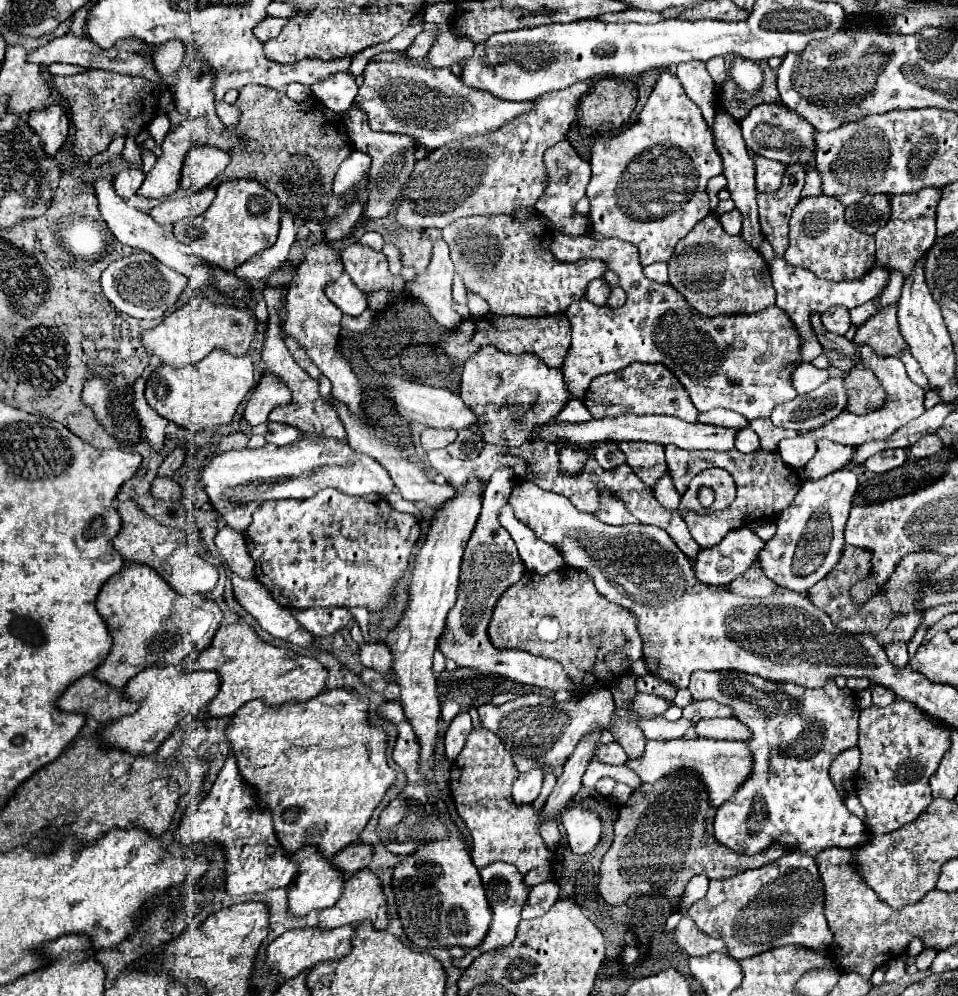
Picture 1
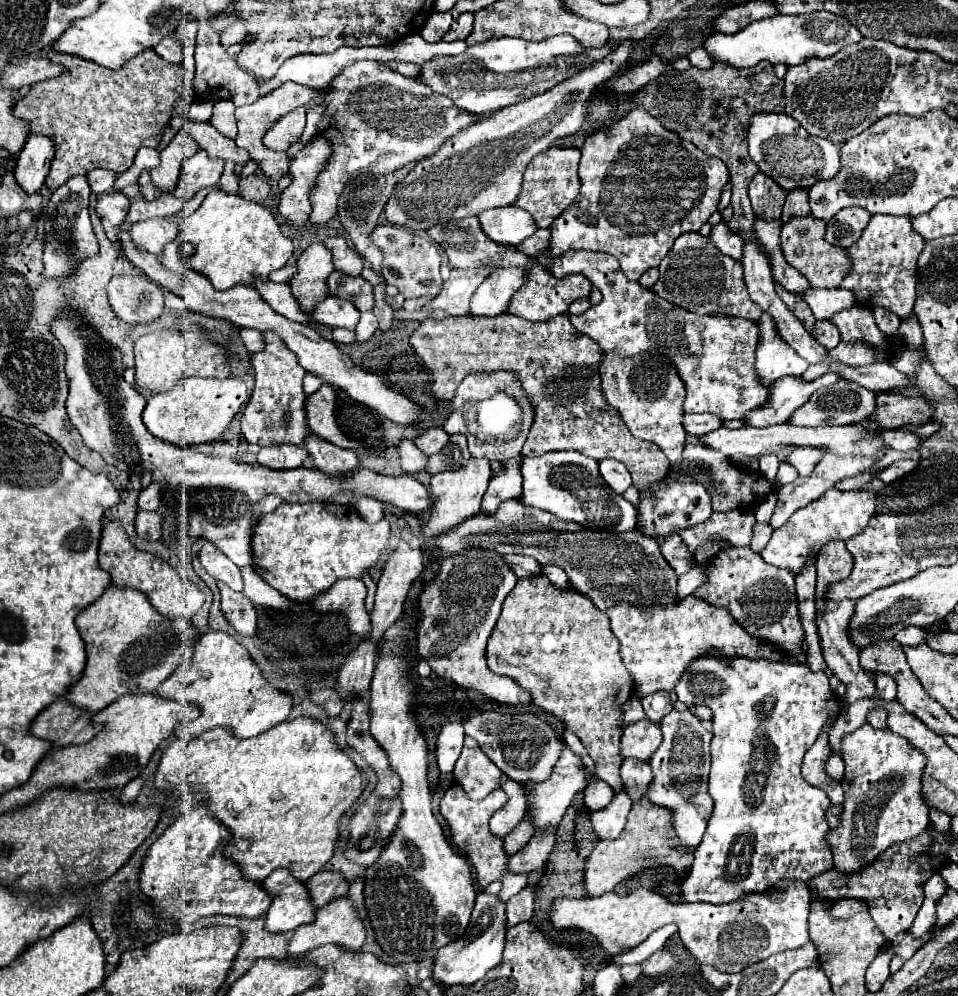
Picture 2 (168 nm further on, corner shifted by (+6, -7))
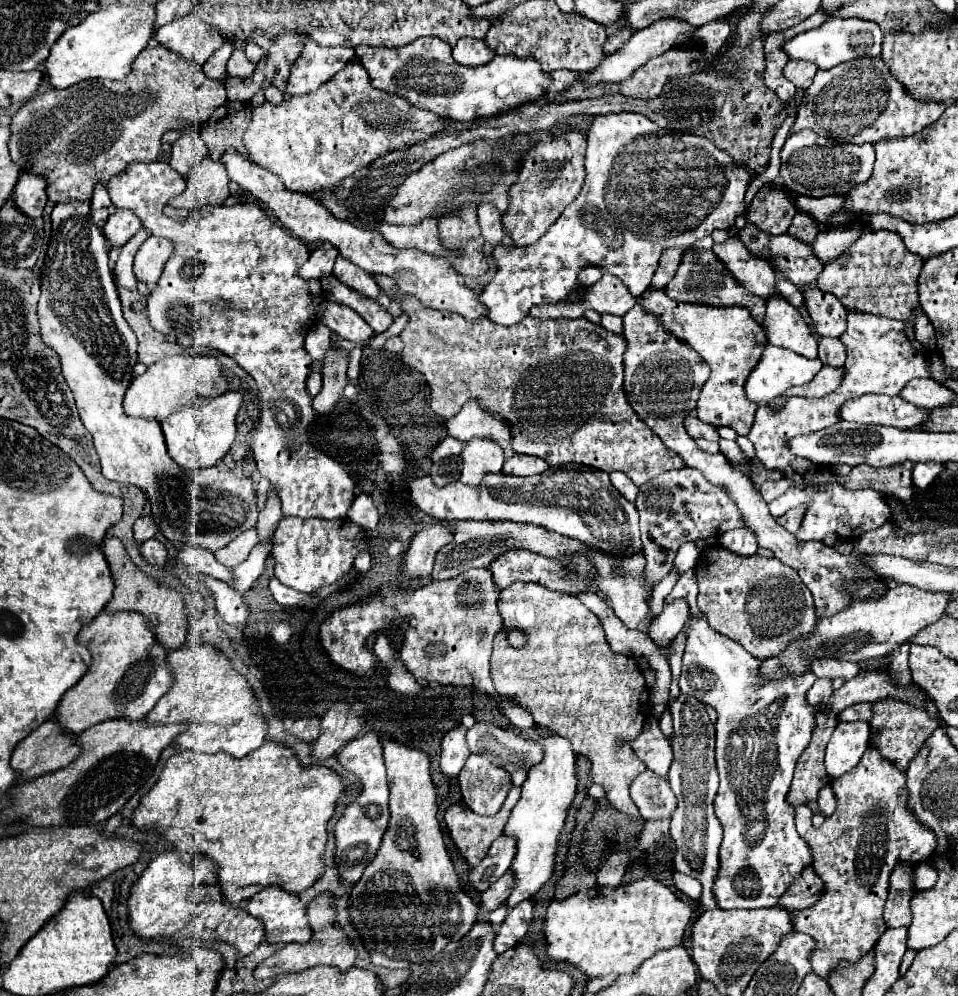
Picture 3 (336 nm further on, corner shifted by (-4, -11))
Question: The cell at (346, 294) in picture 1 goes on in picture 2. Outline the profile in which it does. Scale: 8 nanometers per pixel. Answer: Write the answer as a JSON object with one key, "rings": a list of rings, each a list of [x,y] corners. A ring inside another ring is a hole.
{"rings":[[[328,295],[326,299],[322,299],[322,303],[318,303],[318,307],[314,307],[314,319],[332,329],[344,327],[352,331],[360,319],[360,311],[356,311],[350,301]]]}

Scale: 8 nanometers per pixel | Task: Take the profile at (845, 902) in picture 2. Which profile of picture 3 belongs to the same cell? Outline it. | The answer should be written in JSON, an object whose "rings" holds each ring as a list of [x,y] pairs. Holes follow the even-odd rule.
{"rings":[[[868,745],[860,763],[852,771],[834,781],[834,793],[838,799],[838,807],[820,829],[812,827],[813,813],[806,805],[800,805],[796,815],[796,829],[804,839],[808,839],[808,845],[812,847],[812,855],[816,859],[812,867],[824,881],[824,899],[820,899],[810,909],[796,911],[794,927],[796,931],[808,933],[816,939],[818,947],[812,953],[812,971],[824,979],[828,979],[828,973],[838,961],[856,961],[864,953],[868,953],[868,949],[872,949],[880,935],[888,929],[882,919],[882,909],[888,897],[888,879],[894,865],[900,861],[920,863],[930,859],[936,851],[936,835],[932,833],[932,829],[928,829],[928,825],[920,823],[908,807],[906,771],[898,769],[894,761],[882,757],[882,753],[874,745]]]}

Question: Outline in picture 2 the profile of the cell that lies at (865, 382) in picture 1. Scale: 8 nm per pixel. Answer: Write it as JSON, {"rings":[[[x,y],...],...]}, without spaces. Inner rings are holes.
{"rings":[[[880,393],[878,411],[870,421],[880,427],[902,427],[902,425],[926,425],[934,419],[934,407],[922,397],[906,397],[902,393]]]}

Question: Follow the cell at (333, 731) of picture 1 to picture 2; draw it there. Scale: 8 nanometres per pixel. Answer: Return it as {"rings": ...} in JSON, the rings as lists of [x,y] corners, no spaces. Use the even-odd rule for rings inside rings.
{"rings":[[[314,717],[282,721],[278,727],[266,731],[266,735],[244,741],[234,739],[224,727],[210,729],[184,745],[182,739],[176,739],[164,751],[154,773],[154,789],[202,797],[210,809],[210,817],[228,827],[232,835],[230,843],[224,847],[224,855],[228,855],[228,859],[244,871],[244,879],[250,881],[262,881],[278,867],[290,869],[300,881],[316,875],[334,853],[342,813],[362,795],[366,785],[366,775],[338,749],[334,735]]]}

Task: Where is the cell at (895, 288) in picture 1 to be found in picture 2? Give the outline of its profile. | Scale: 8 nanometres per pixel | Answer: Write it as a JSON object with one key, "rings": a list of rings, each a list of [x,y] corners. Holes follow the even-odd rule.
{"rings":[[[874,307],[872,311],[874,311],[878,327],[882,327],[882,331],[886,331],[886,335],[896,335],[896,331],[900,327],[900,319],[882,307]]]}

